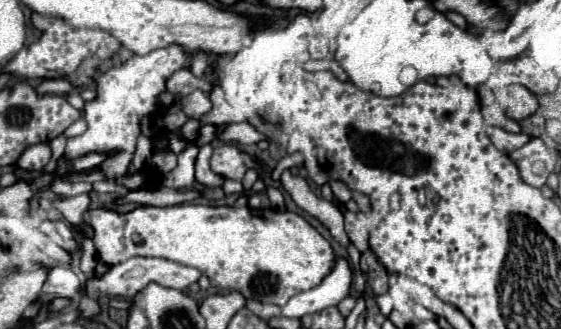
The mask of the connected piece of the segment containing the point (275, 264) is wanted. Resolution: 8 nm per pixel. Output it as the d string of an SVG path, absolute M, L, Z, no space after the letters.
M246 198L236 206L146 206L130 214L88 210L84 220L94 228L98 258L112 266L132 256L160 256L194 266L210 278L212 288L238 290L244 298L284 306L294 294L316 288L334 268L330 242L300 214L252 210Z

